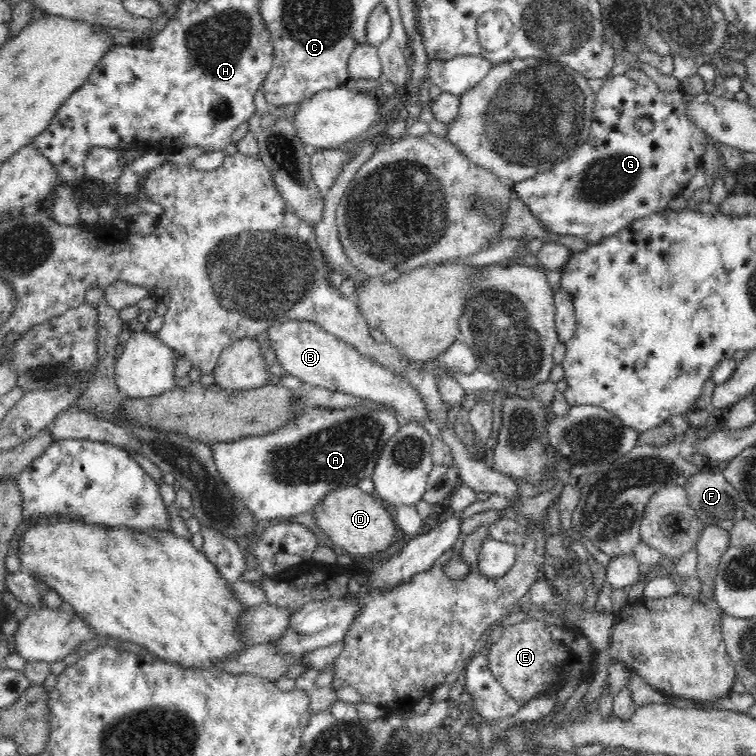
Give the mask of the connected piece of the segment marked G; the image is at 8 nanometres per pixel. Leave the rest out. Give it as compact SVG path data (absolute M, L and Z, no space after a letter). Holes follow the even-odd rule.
M636 68L628 69L624 74L620 76L607 77L604 80L599 81L596 86L596 102L592 114L592 122L589 127L588 138L581 142L580 146L572 153L570 158L565 159L564 162L560 162L556 166L553 166L550 170L538 173L534 178L523 180L511 184L514 194L529 207L529 210L534 214L538 220L544 223L544 226L550 232L556 232L556 234L572 234L572 236L578 236L578 238L584 238L585 242L600 242L602 238L606 236L612 236L619 230L622 230L624 226L628 226L630 222L638 220L638 218L644 218L650 214L664 211L668 207L670 200L678 197L689 180L692 180L696 176L696 172L700 167L700 158L704 154L704 143L708 139L704 131L700 131L692 121L688 121L688 117L684 115L684 92L682 90L664 93L660 91L660 88L652 81L644 72L636 70ZM648 114L652 120L654 120L654 128L647 134L641 134L634 129L634 120L638 116Z

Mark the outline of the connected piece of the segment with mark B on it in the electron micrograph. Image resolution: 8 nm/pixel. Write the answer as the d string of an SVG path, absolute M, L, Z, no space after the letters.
M293 320L269 326L266 332L269 345L276 357L276 364L280 365L290 376L299 378L305 387L324 387L333 391L359 396L360 398L369 398L373 402L396 408L398 415L400 415L400 421L427 421L430 424L427 419L428 414L422 403L422 396L416 393L416 389L408 381L400 379L386 367L364 358L352 345L336 338L328 331L322 330L320 325L310 321Z

